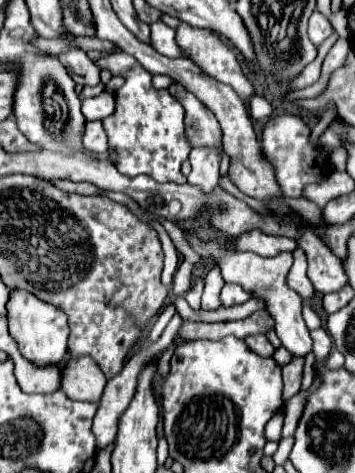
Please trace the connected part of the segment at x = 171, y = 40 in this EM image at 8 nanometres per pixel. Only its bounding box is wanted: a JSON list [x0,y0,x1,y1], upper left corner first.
[149,22,183,58]

